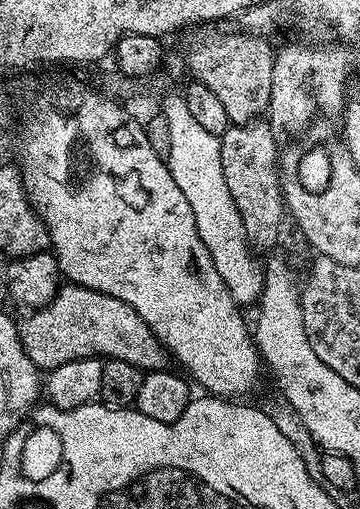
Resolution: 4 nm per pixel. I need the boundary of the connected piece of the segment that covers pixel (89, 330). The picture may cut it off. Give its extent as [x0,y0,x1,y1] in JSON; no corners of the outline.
[17,283,168,370]

